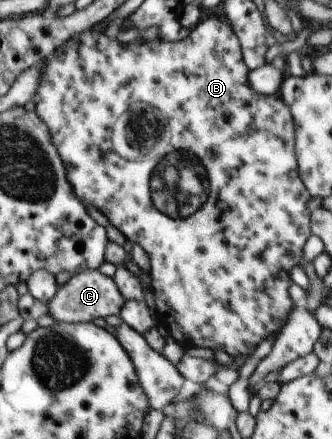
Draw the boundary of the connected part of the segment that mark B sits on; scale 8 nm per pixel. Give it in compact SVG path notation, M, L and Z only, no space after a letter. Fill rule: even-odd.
M221 16L201 19L197 25L191 27L189 36L177 42L163 42L158 37L151 42L136 39L129 44L121 44L117 39L114 41L106 37L103 32L88 30L69 39L55 54L45 60L41 84L32 100L35 103L34 113L49 129L52 143L66 167L67 180L73 187L74 193L85 206L96 207L127 240L139 245L149 255L151 289L155 298L158 325L163 325L170 337L183 349L204 347L210 350L222 349L229 356L241 354L251 356L263 339L274 332L279 333L295 305L288 295L288 288L293 283L289 277L289 270L301 266L303 246L307 238L312 235L310 210L307 208L307 201L311 195L298 175L298 164L294 153L294 120L287 105L280 101L278 95L258 95L250 89L249 73L250 70L242 59L239 41ZM193 153L203 163L209 182L205 176L201 183L194 167L193 170L175 167L175 163L191 163L187 160L191 159L188 156Z

